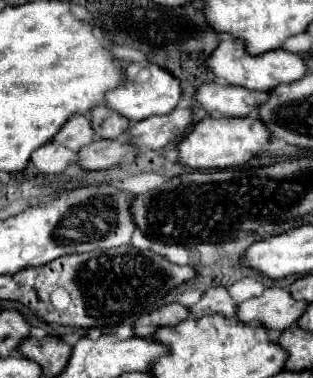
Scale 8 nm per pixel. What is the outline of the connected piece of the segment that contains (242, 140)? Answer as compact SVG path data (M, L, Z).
M207 116L197 122L179 142L179 162L191 168L233 168L269 150L271 132L259 118L215 118Z

